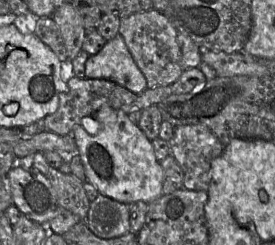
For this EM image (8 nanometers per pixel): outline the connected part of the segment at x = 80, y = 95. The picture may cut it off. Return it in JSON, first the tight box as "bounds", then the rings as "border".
{"bounds":[42,68,207,136],"border":[[[199,68],[185,69],[180,78],[168,86],[146,89],[140,94],[135,94],[119,84],[105,79],[78,78],[73,75],[67,80],[68,91],[60,96],[57,110],[47,115],[42,121],[44,130],[56,133],[61,136],[71,135],[74,127],[81,124],[84,117],[91,116],[103,105],[110,106],[129,114],[133,111],[141,111],[152,105],[157,105],[173,94],[190,93],[198,86],[207,82],[206,76]]]}

